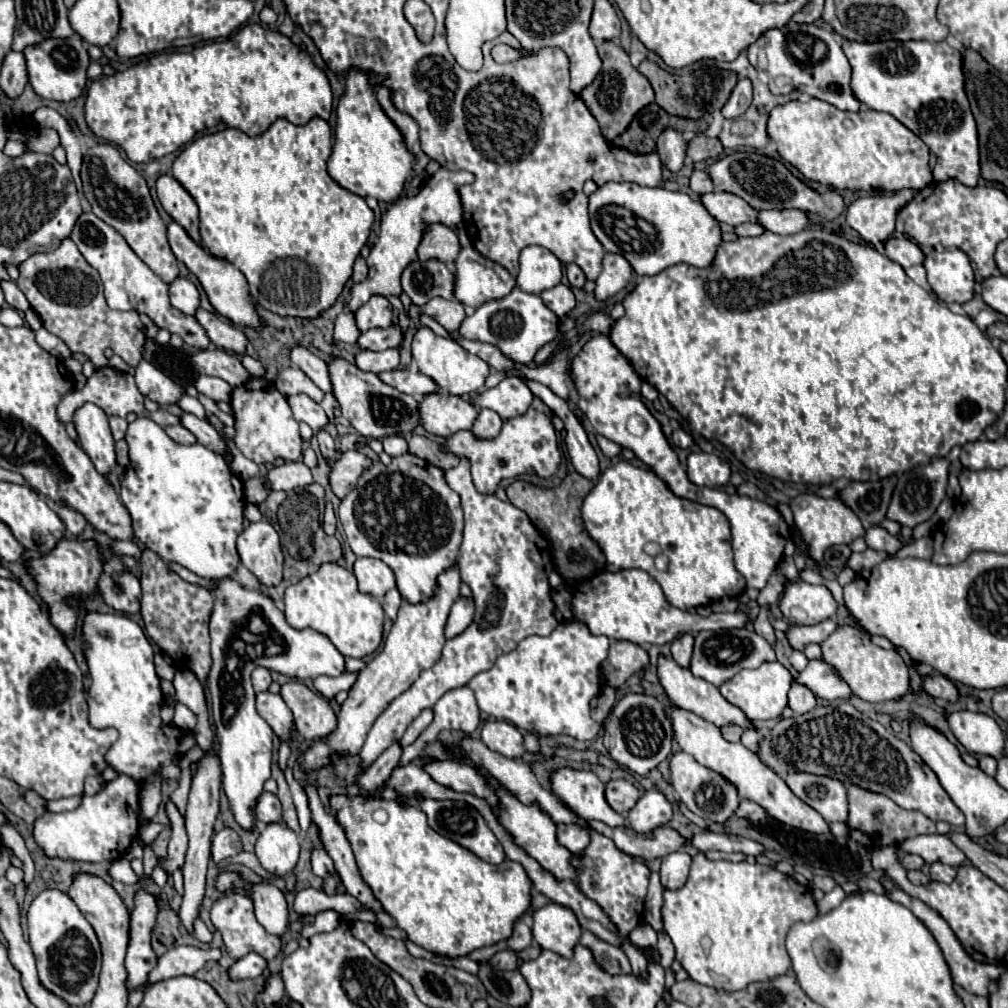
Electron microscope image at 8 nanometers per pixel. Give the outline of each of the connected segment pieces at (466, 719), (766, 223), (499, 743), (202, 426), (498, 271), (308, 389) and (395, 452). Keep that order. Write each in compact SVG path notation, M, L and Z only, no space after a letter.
M468 687L452 689L450 693L444 693L438 703L432 707L434 719L432 723L420 733L420 737L402 751L402 757L398 761L398 767L406 767L410 761L422 755L422 747L438 737L442 729L456 729L464 733L476 731L480 717L478 717L478 705L474 699L474 693Z
M774 209L774 211L758 211L756 223L762 225L766 231L778 235L792 235L806 227L808 217L798 209Z
M498 719L486 721L482 727L482 741L488 749L492 749L508 759L520 759L522 753L526 751L524 737L508 721L498 721Z
M184 413L184 415L180 417L180 421L182 421L182 425L184 425L188 431L192 431L192 433L198 437L198 443L202 443L204 447L212 449L214 453L220 453L220 455L226 459L226 463L230 463L228 445L224 443L222 435L220 435L210 423L206 423L204 419L198 419L198 417L192 415L192 413Z
M472 245L460 249L456 259L454 295L468 307L506 297L516 287L514 277L498 263L482 257Z
M288 367L288 369L280 371L274 385L276 385L276 389L278 389L280 393L284 393L284 395L288 395L288 397L290 397L290 395L304 393L304 395L308 395L310 399L314 399L316 403L320 403L320 401L324 399L322 389L320 389L318 385L314 385L312 379L310 379L306 373L302 373L302 369L298 369L298 367Z
M384 437L382 439L382 445L384 445L384 451L390 455L390 457L400 457L408 451L408 445L406 445L406 439L404 437Z

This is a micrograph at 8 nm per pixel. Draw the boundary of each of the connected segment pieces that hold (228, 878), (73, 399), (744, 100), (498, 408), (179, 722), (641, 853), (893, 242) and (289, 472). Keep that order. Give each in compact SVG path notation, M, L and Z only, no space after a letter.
M222 871L222 873L218 875L216 885L218 885L220 891L228 891L228 889L244 889L244 887L246 887L246 883L242 881L242 877L240 877L238 873L226 873L226 871Z
M100 367L100 369L96 369L94 375L86 381L86 385L80 391L74 391L74 393L66 395L60 401L58 409L56 409L58 421L62 425L68 425L70 417L74 415L74 409L78 409L78 405L84 405L86 401L98 405L106 415L118 415L118 417L126 417L128 413L136 413L138 417L144 415L144 397L142 397L142 393L138 391L138 387L134 383L134 375L116 371L112 367Z
M740 79L738 85L734 87L730 99L722 107L722 115L726 119L740 117L750 107L750 103L752 103L752 83L748 79Z
M506 377L492 389L482 389L480 393L474 393L470 397L470 403L476 407L486 407L496 411L502 419L512 419L530 407L534 395L528 389L526 383L522 383L518 377Z
M176 703L172 723L174 723L176 727L180 727L182 731L190 731L190 733L192 733L194 727L196 727L196 715L194 715L190 709L186 709L186 705Z
M590 821L590 825L594 825L598 833L612 839L622 853L630 857L638 857L642 861L660 859L668 853L680 851L686 845L686 839L672 827L662 827L650 833L650 837L642 837L642 833L634 833L634 829L630 827L610 829L608 825L602 825L600 821Z
M890 237L884 245L884 255L890 259L890 261L896 261L898 265L902 265L904 269L912 267L912 265L918 265L924 261L924 253L920 251L920 247L906 239L906 237Z
M288 461L282 467L270 469L266 479L276 491L292 491L296 487L306 487L312 483L312 473L302 461Z

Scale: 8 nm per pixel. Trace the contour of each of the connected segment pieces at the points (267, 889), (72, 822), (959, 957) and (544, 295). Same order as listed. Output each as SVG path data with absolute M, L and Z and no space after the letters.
M252 883L250 885L254 911L258 923L272 935L282 937L290 927L290 915L288 915L288 903L284 899L284 893L272 885L272 883Z
M120 775L98 795L84 797L78 809L42 815L34 823L34 839L48 857L74 861L116 861L138 837L138 829L138 783L128 775Z
M886 875L880 877L880 883L884 885L886 895L888 895L892 901L898 901L898 903L906 905L906 907L930 929L930 933L934 935L936 943L940 945L940 949L942 949L942 953L944 953L944 959L946 959L946 963L948 963L948 967L950 967L950 973L952 973L954 983L958 983L960 987L964 987L964 989L966 989L968 993L972 993L972 995L984 995L984 997L986 997L986 993L990 993L990 989L994 987L994 981L998 981L998 977L1002 975L1002 969L1004 969L1004 967L1002 967L1002 965L990 965L990 963L976 963L974 959L970 959L970 957L966 955L966 951L962 949L960 941L956 939L954 931L952 931L950 925L940 917L938 911L934 911L932 907L928 907L928 905L922 903L920 899L914 899L914 897L906 895L906 893L904 893L902 889L898 889L898 887L892 883L892 879L886 877Z
M558 283L556 287L542 291L542 293L540 293L540 299L542 299L544 305L546 305L548 309L552 309L558 317L568 315L568 313L574 309L574 305L576 305L576 299L574 299L572 289L570 289L568 285L564 285L564 283Z

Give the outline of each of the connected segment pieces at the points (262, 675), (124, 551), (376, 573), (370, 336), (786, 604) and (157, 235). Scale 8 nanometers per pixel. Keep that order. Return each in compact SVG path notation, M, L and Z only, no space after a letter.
M256 667L252 671L252 685L254 685L254 691L268 691L272 679L270 679L270 671L264 669L264 667Z
M114 541L114 547L112 549L118 555L132 555L136 559L140 559L140 553L142 553L142 549L136 543L132 543L132 541Z
M370 557L358 559L354 563L354 575L358 579L360 591L374 597L384 597L390 589L396 587L392 569L380 559L370 559Z
M396 327L390 329L370 329L362 333L356 341L360 349L370 349L370 351L384 351L390 347L398 347L400 343L400 331Z
M790 581L780 599L782 615L798 625L816 625L836 615L836 601L826 585Z
M98 143L84 153L80 177L82 177L84 197L88 199L92 213L102 221L106 221L108 225L114 225L114 229L122 233L122 237L128 241L134 253L154 273L158 273L162 281L166 283L174 281L178 277L178 261L168 245L166 225L154 207L144 177L134 167L130 167L126 159L120 155L120 151L110 143Z

